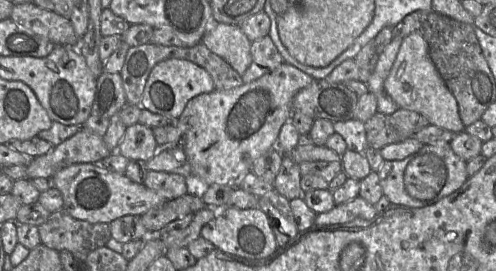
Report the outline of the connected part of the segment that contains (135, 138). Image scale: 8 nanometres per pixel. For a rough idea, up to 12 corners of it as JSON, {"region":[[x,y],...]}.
{"region":[[126,128],[117,152],[148,161],[160,149],[152,129]]}

